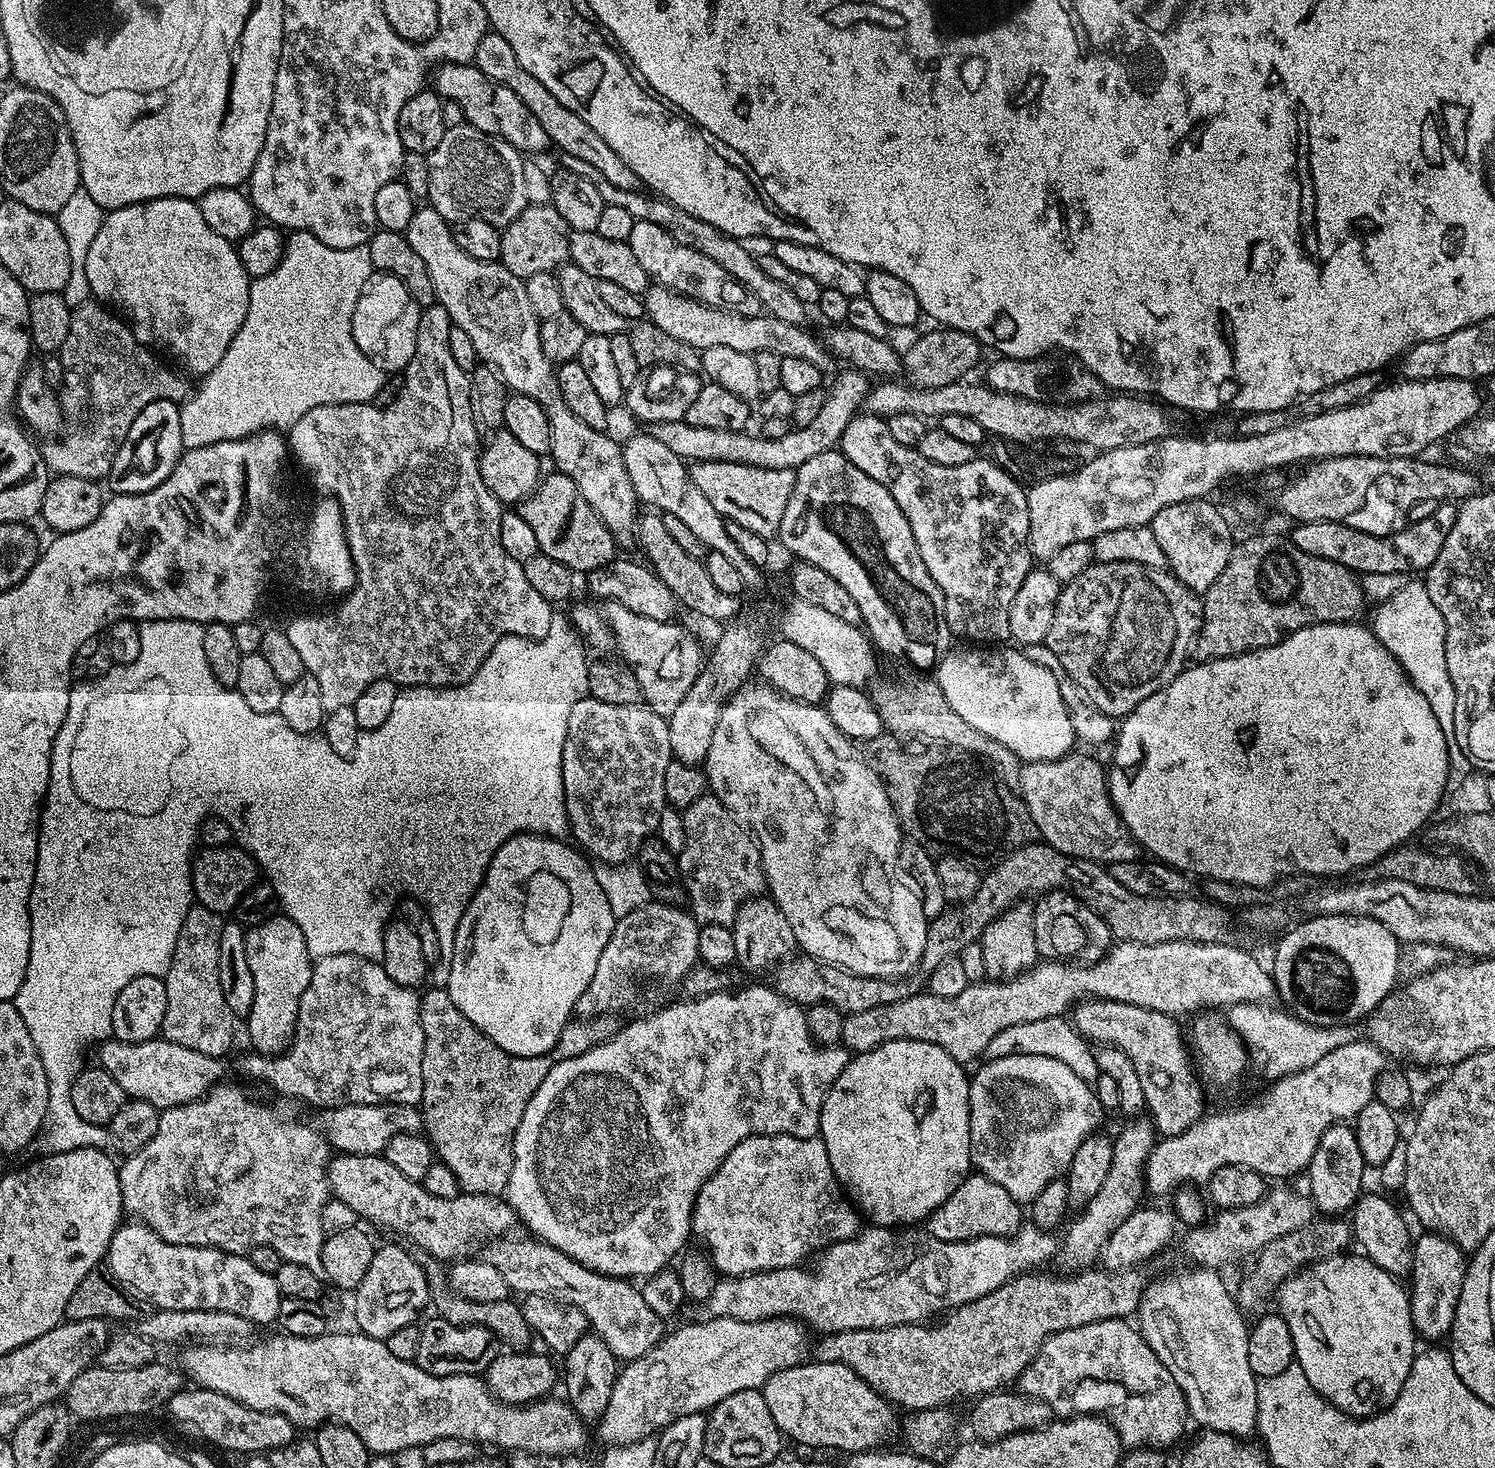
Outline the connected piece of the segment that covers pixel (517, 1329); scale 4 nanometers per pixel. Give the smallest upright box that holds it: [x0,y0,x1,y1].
[411,1247,534,1350]

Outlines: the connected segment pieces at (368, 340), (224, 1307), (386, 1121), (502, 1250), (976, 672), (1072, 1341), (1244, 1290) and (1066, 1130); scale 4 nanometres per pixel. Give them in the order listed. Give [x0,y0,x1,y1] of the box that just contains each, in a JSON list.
[[352,271,421,374],[106,1222,282,1326],[319,1102,422,1156],[483,1238,665,1362],[934,646,1077,762],[1018,1319,1190,1450],[1235,1218,1353,1313],[968,1054,1106,1206]]

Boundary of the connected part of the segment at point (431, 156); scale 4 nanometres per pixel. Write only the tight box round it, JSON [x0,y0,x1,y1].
[427,123,528,226]

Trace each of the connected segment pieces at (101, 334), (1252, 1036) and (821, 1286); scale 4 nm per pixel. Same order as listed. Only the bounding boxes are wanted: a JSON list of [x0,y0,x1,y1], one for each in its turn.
[[42,302,190,481],[1226,1003,1358,1081],[703,1222,1058,1334]]

